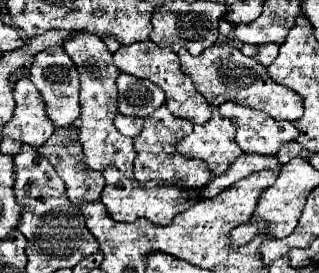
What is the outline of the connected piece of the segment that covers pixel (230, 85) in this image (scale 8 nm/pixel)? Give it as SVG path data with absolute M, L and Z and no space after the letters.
M212 45L198 57L192 57L188 51L178 51L178 57L182 73L192 79L196 91L200 91L206 97L206 101L214 107L218 107L224 101L234 101L238 105L264 111L266 115L278 121L296 121L302 115L300 95L272 81L266 67L256 63L256 59L252 57L244 57L240 49Z

